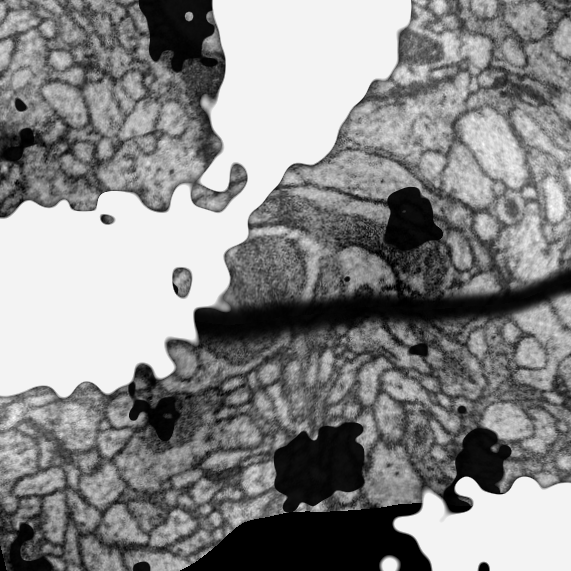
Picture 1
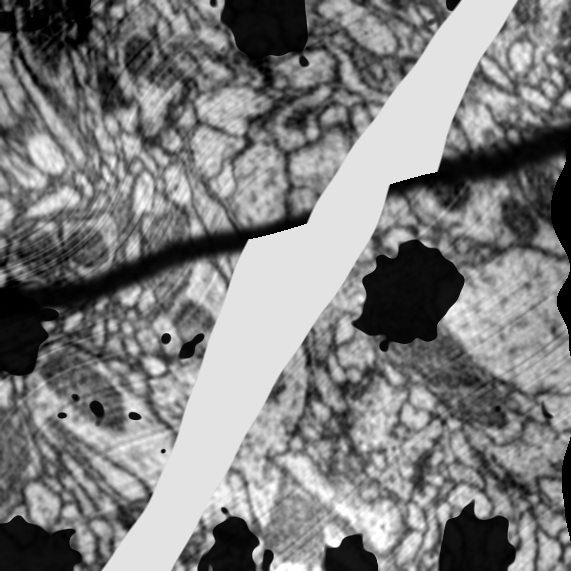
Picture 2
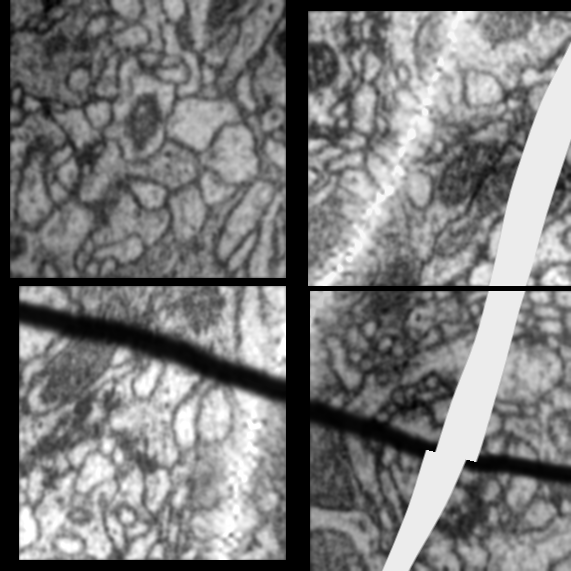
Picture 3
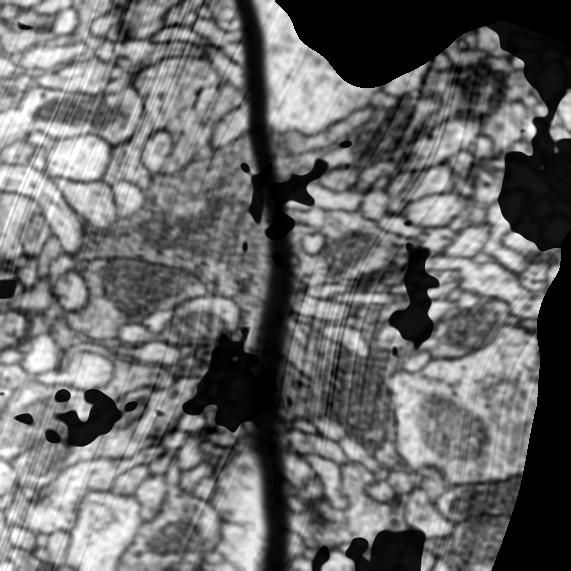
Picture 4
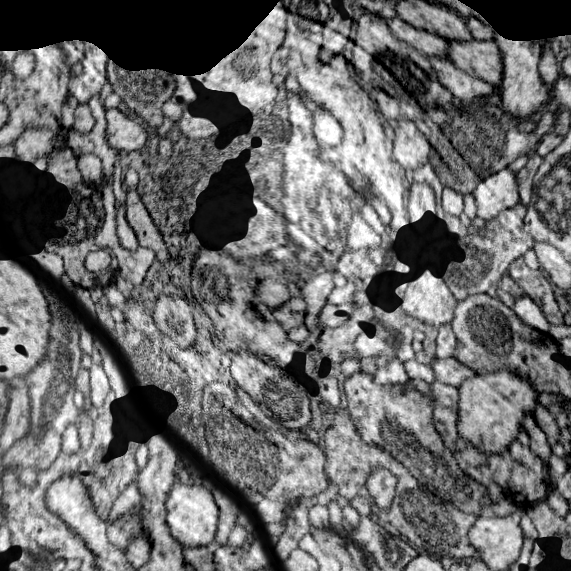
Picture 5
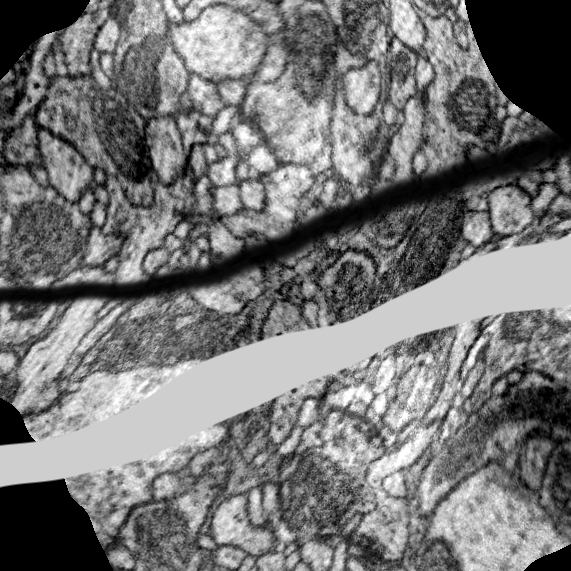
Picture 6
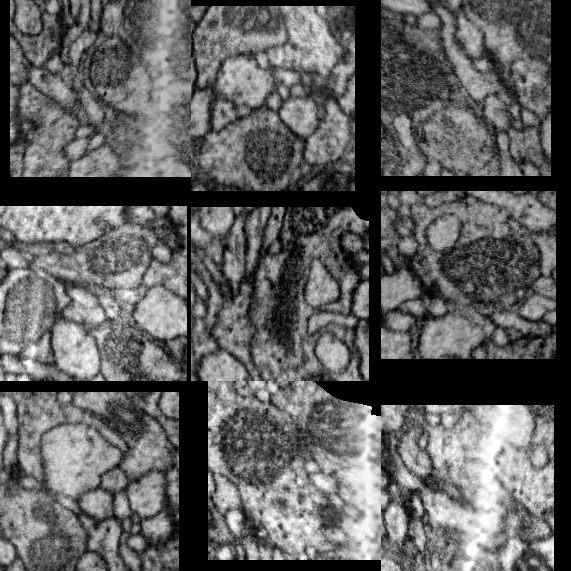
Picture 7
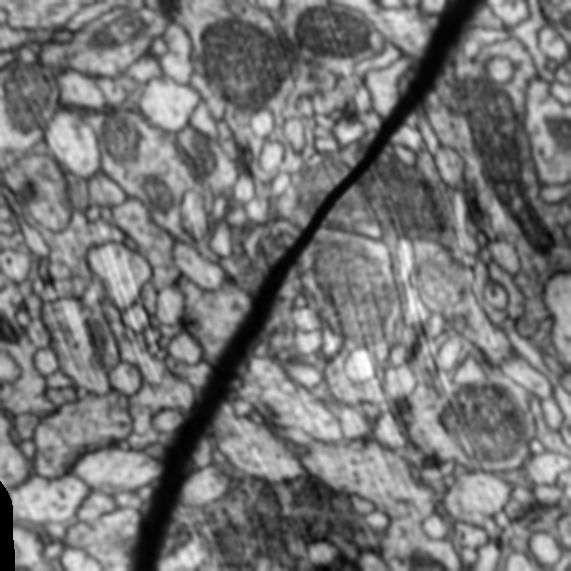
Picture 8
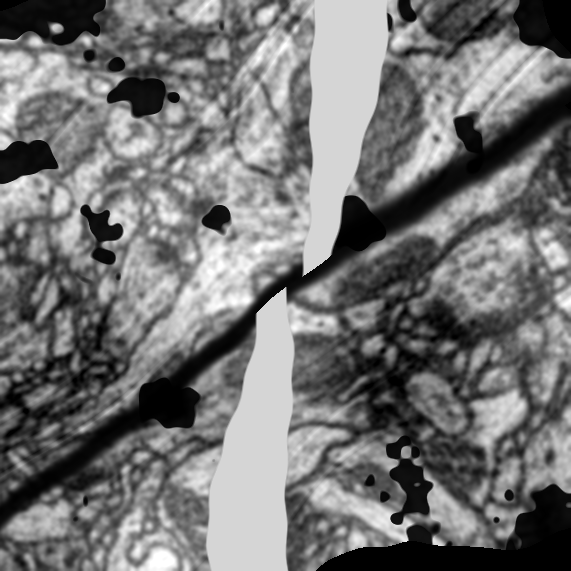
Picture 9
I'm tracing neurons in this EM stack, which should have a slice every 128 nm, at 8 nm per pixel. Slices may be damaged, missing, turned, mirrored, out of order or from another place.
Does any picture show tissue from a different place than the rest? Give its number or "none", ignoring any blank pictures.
9

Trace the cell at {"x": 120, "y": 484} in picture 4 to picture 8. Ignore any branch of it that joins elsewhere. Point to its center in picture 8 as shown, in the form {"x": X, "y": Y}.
{"x": 147, "y": 298}

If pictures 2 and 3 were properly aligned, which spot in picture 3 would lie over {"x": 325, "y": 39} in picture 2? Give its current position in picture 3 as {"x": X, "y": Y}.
{"x": 129, "y": 50}

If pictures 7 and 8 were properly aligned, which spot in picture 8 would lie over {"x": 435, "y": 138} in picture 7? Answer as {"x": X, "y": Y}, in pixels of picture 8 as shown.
{"x": 424, "y": 283}

